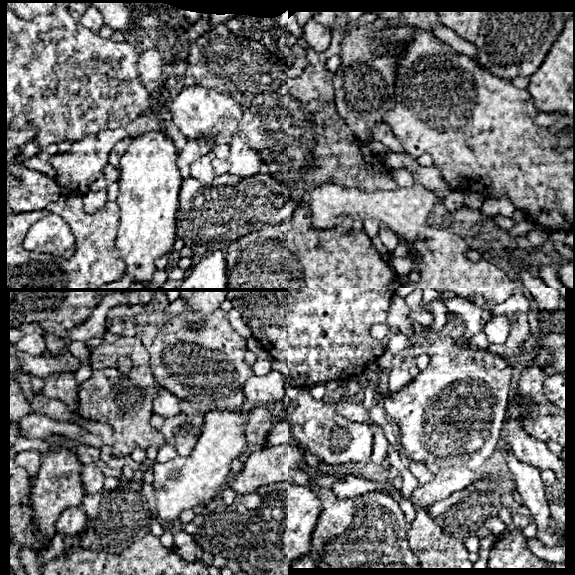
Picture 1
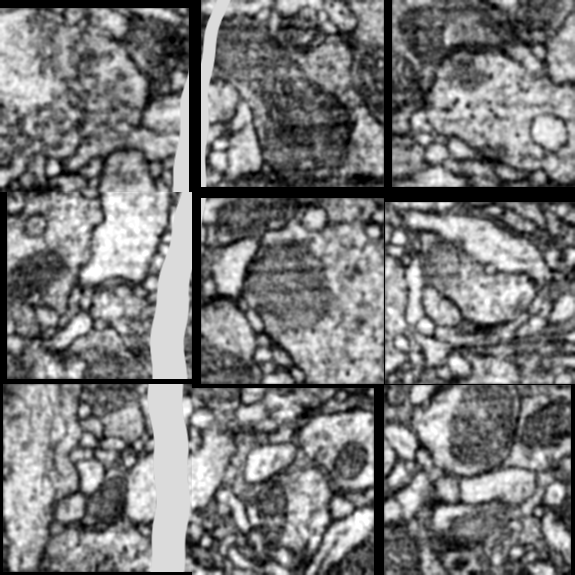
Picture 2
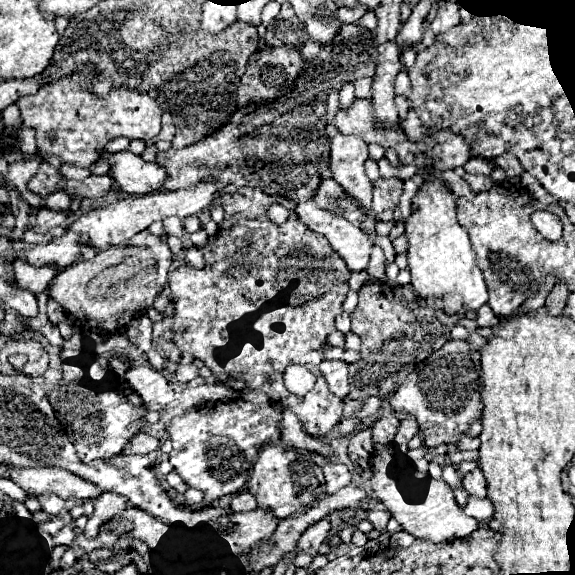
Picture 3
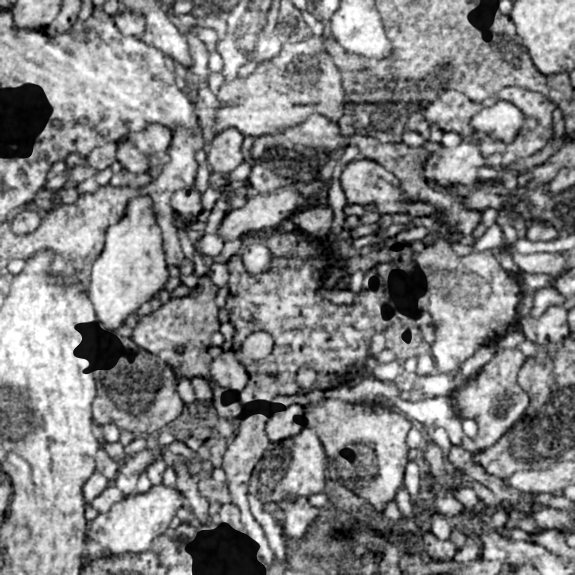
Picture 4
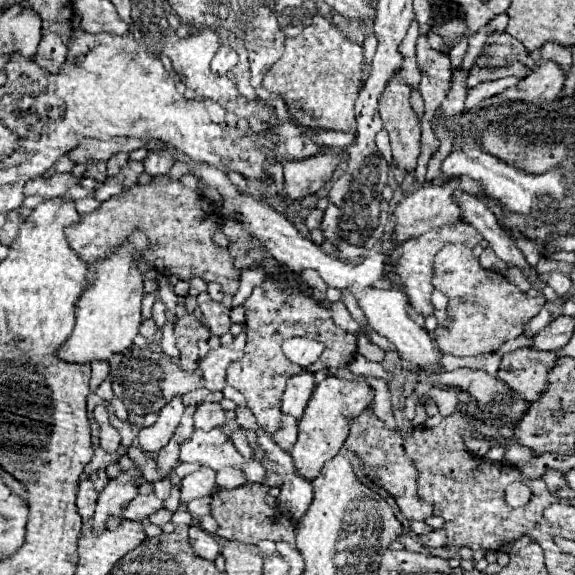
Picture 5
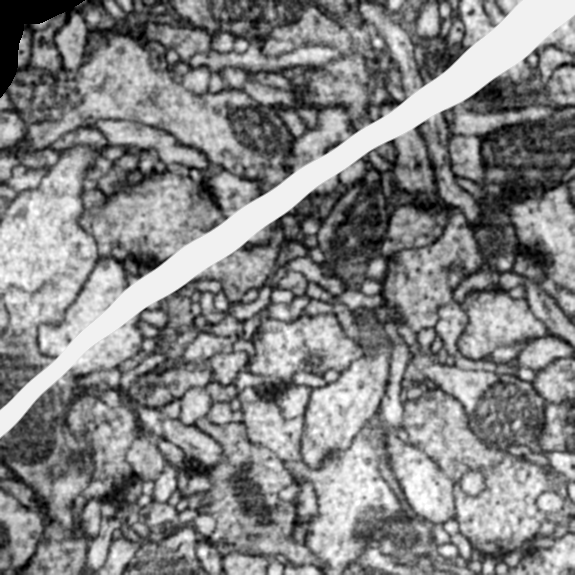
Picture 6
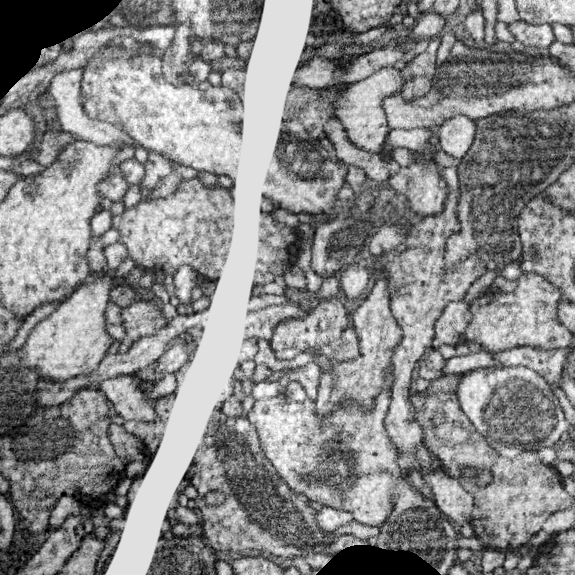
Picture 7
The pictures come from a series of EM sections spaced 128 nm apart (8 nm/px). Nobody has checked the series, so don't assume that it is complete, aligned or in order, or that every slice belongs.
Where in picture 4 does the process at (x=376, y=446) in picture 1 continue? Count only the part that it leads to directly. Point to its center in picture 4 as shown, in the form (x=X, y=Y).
(x=403, y=498)

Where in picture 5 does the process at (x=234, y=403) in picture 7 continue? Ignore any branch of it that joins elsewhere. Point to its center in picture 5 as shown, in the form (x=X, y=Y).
(x=209, y=416)

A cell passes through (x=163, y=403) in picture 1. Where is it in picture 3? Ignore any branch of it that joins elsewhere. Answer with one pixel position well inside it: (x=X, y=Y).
(x=408, y=430)

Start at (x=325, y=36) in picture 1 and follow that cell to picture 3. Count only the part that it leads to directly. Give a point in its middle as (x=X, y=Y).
(x=249, y=9)

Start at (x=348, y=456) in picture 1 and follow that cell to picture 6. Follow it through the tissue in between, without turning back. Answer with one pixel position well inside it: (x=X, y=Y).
(x=426, y=488)

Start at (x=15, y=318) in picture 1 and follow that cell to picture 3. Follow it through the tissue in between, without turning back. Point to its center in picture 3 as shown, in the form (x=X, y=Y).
(x=515, y=260)

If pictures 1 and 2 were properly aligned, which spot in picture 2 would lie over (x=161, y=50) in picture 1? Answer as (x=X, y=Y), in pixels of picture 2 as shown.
(x=143, y=54)

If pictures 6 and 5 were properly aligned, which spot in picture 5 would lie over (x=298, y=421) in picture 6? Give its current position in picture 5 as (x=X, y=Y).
(x=293, y=415)

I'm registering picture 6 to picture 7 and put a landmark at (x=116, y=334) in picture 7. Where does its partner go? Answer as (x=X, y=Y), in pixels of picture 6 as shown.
(x=134, y=346)

